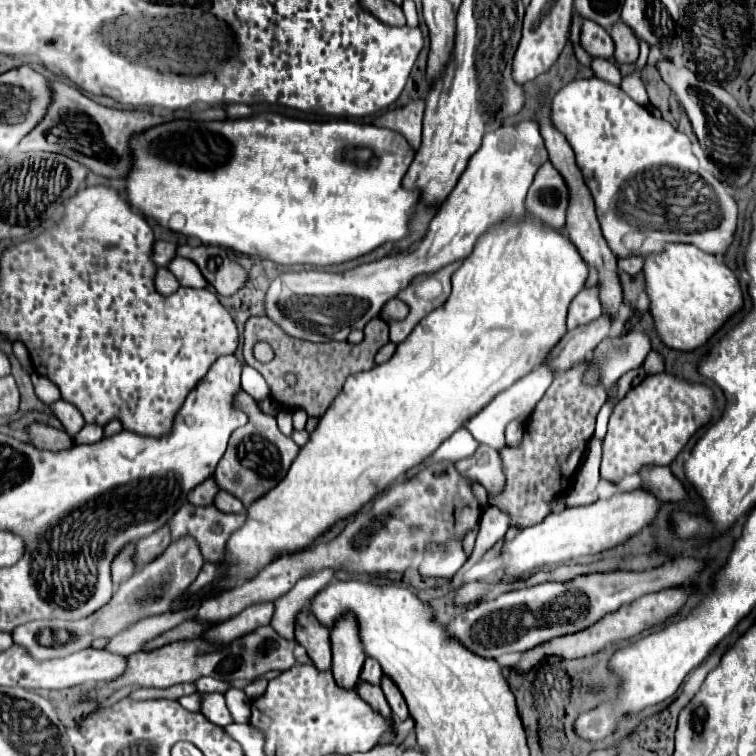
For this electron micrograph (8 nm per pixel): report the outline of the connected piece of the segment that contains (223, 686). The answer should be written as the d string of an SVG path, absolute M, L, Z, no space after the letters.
M198 678L194 686L198 692L222 692L222 694L230 688L226 682L216 680L216 678Z

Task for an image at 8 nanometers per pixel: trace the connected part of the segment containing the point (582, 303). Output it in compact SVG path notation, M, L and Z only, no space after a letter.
M596 288L582 290L570 304L566 326L568 326L568 330L574 330L578 326L598 320L600 314L602 312L600 312L600 300L596 300Z

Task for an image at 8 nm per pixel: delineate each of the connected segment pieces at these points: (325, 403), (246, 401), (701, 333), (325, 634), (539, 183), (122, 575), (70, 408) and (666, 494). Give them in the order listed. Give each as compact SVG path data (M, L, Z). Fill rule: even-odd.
M260 316L260 318L246 320L242 350L244 350L246 364L256 368L264 376L266 384L270 386L270 396L274 402L278 402L288 412L304 408L308 412L308 416L320 418L328 410L328 406L332 404L336 394L342 390L348 376L374 368L374 356L384 344L388 344L388 324L382 318L374 318L366 324L364 340L360 344L338 342L338 340L324 342L324 344L312 344L308 340L298 340L298 338L292 338L292 336L280 332L280 328L276 328L276 324L272 324L272 320L268 320L266 316ZM262 340L268 342L274 350L274 360L268 364L258 362L252 354L254 344L262 342ZM286 374L296 374L294 386L290 386L286 382Z
M238 392L234 396L234 404L238 410L242 410L244 414L248 414L248 438L250 444L254 446L254 450L240 450L238 454L226 454L222 458L222 462L216 466L216 482L220 484L222 490L232 492L234 496L238 496L242 500L242 504L248 508L254 500L262 498L266 492L270 492L288 472L290 464L294 462L294 458L298 456L298 444L294 444L292 438L286 438L278 426L276 426L276 418L272 414L264 414L260 412L260 408L256 406L256 402L252 400L252 396L248 396L246 392Z
M664 244L662 252L644 256L644 284L650 300L650 314L660 340L674 350L694 350L702 346L724 322L742 306L742 290L734 272L714 254L706 254L692 244Z
M300 612L296 620L296 642L302 644L320 670L330 670L332 666L332 644L330 644L330 632L324 628L318 620L312 620L308 612Z
M552 162L542 164L526 196L528 212L540 216L540 220L544 220L548 226L560 230L566 226L568 204L570 192L562 174L552 166Z
M134 544L132 548L128 548L128 552L120 552L122 556L116 556L114 564L112 564L112 580L118 586L120 582L128 580L128 576L134 574L134 564L132 564L132 552L134 552Z
M56 400L50 404L50 410L54 412L54 416L62 422L64 430L70 434L70 436L76 436L82 426L84 426L84 416L80 414L80 410L74 406L74 404L68 404L66 400Z
M642 466L638 474L642 478L642 488L652 492L658 500L680 502L686 496L680 480L672 476L668 466Z

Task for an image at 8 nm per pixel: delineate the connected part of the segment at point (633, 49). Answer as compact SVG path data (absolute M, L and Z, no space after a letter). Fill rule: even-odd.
M622 20L612 24L610 28L610 36L614 40L616 52L614 58L618 64L634 64L638 60L638 38L632 32L632 28L628 28L628 24L624 24Z

